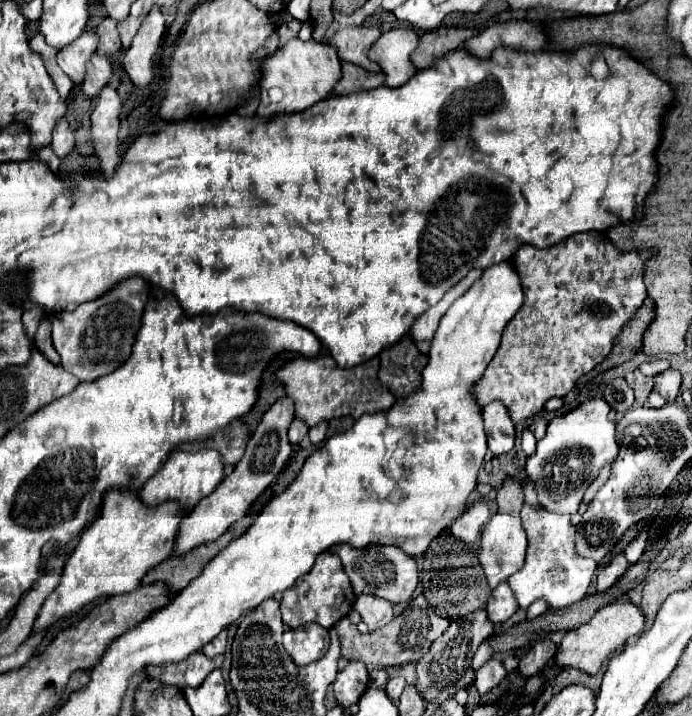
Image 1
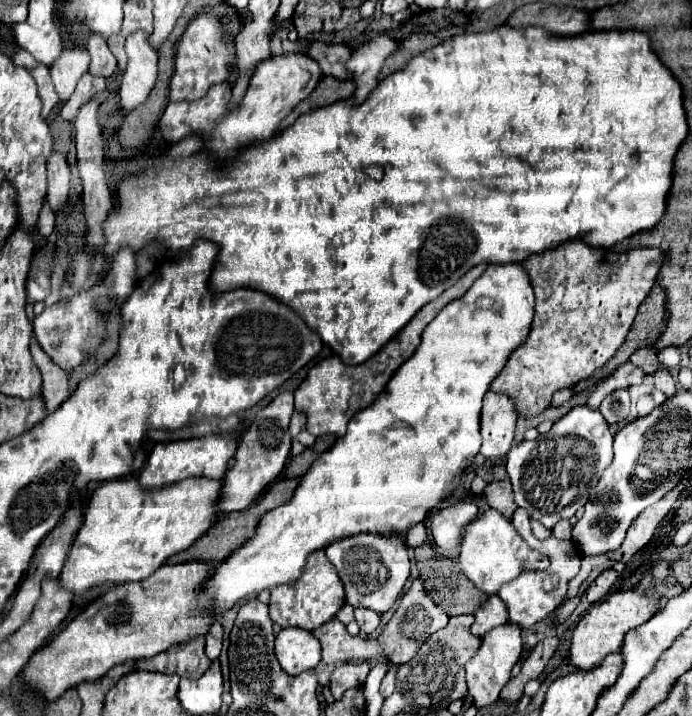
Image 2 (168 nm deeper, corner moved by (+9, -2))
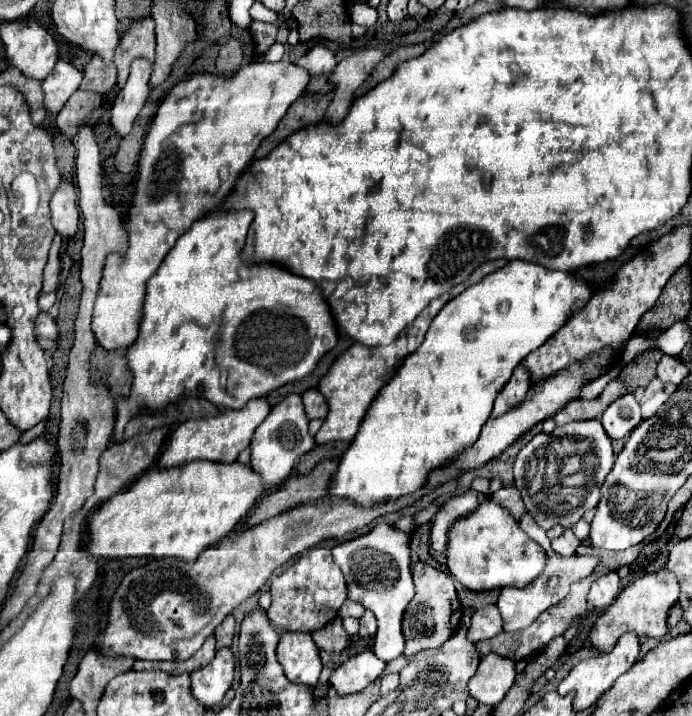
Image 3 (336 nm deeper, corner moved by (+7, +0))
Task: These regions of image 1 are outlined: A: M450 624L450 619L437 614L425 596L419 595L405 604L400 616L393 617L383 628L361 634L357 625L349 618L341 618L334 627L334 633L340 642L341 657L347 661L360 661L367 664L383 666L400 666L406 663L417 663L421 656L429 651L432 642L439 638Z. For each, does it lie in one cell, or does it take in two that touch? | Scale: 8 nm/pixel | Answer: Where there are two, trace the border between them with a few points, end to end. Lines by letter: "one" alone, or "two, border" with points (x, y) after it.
A: one

